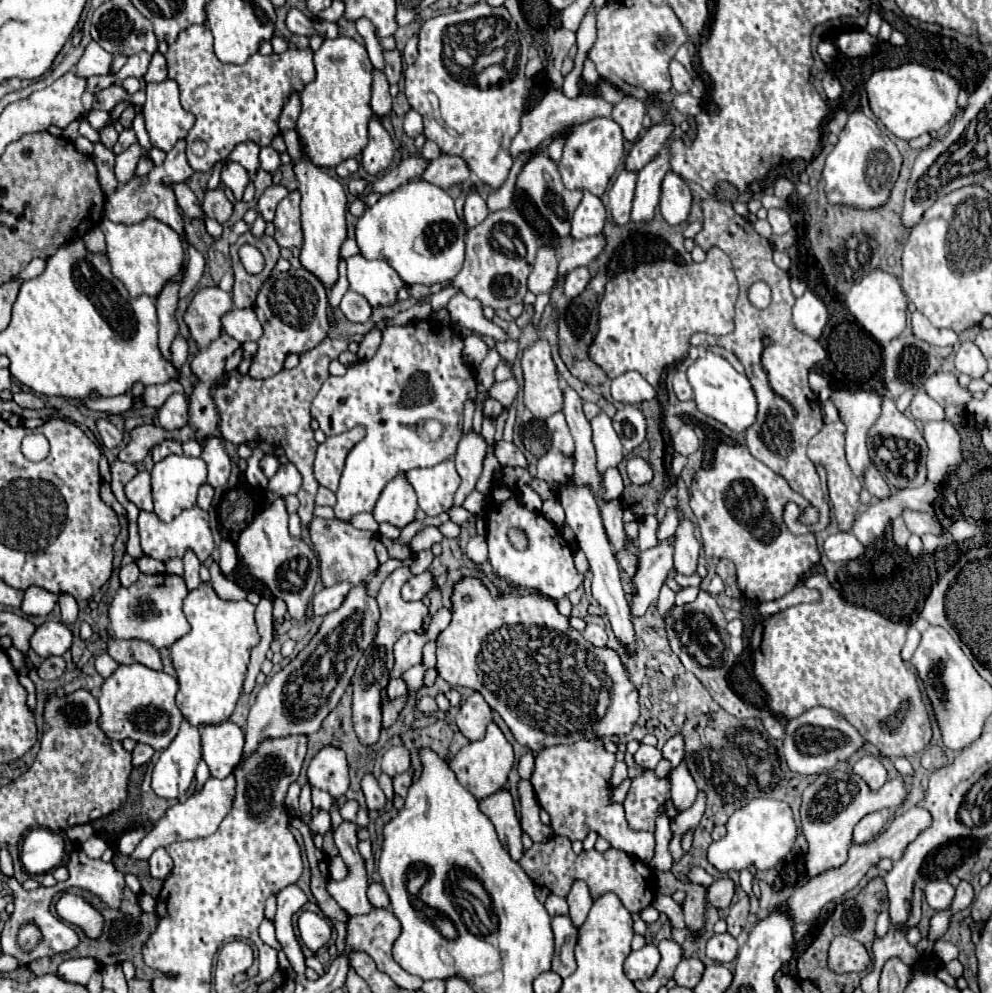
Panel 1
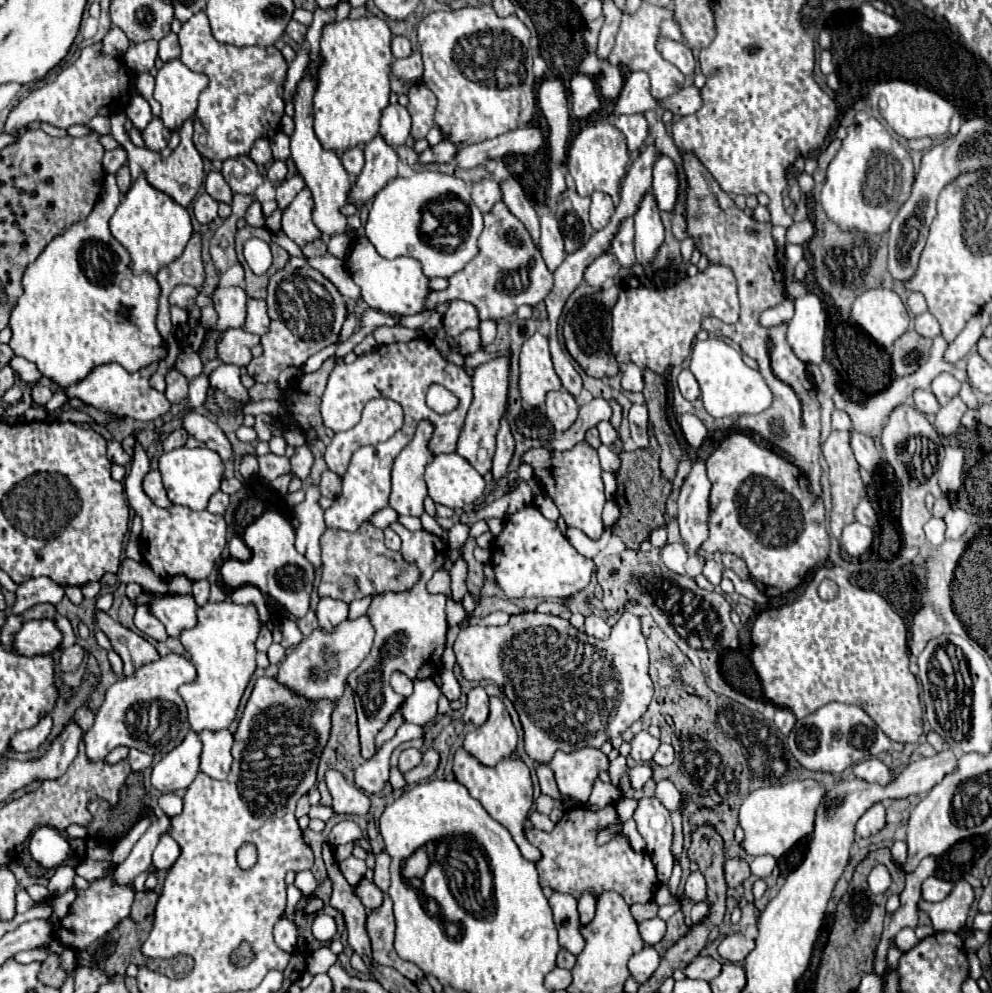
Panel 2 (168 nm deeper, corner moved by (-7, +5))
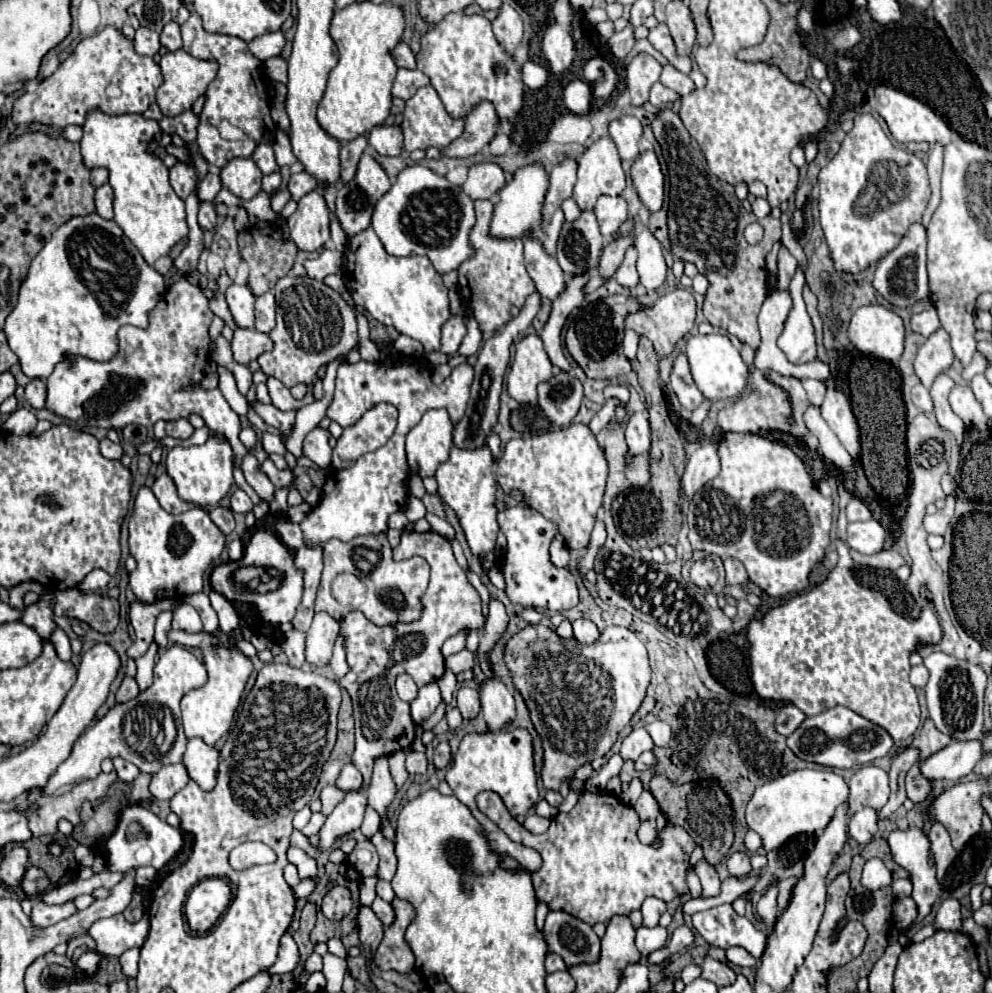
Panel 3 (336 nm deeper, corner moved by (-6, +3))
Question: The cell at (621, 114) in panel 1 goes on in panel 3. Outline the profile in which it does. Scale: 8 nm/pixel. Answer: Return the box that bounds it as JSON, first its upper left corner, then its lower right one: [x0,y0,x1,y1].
[609,116,643,160]

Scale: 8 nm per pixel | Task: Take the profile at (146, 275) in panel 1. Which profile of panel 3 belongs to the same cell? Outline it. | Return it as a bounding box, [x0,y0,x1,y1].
[79,108,189,264]

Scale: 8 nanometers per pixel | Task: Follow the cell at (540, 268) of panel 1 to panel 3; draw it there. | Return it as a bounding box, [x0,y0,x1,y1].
[543,156,577,222]

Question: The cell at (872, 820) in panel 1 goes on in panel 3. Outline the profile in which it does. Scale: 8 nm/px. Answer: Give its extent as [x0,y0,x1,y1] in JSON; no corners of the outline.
[847,808,877,844]

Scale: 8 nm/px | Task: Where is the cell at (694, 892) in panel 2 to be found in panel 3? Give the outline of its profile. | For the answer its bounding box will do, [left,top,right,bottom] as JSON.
[693,858,719,898]

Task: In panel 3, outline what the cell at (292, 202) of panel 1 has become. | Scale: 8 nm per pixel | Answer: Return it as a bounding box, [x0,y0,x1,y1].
[287,190,329,252]

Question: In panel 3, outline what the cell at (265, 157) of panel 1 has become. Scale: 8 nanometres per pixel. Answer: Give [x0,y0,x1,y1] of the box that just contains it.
[263,172,281,196]

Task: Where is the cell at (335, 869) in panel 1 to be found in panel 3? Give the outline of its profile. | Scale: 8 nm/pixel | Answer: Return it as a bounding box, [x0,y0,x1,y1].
[349,840,377,878]

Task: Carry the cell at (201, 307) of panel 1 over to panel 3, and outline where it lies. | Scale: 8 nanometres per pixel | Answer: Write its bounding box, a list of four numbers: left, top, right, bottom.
[225,284,255,328]

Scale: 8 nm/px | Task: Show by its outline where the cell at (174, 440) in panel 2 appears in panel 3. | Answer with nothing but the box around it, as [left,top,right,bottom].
[165,418,195,440]

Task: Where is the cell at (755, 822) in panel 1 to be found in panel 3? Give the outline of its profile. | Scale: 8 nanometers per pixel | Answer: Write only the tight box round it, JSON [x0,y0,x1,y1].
[747,770,849,852]

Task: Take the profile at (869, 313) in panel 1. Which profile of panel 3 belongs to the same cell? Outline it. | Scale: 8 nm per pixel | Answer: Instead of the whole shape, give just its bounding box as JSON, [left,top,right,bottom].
[849,306,903,362]

